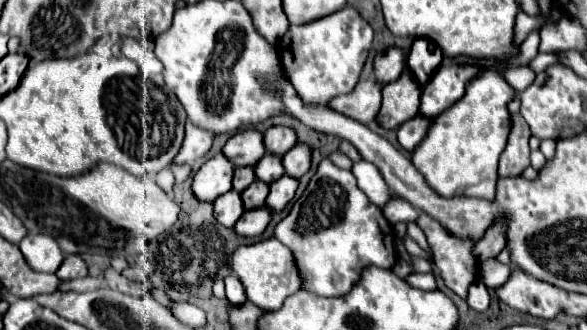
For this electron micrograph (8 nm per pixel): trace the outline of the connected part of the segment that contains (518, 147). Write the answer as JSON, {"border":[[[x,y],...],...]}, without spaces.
{"border":[[[513,114],[511,122],[513,122],[513,128],[509,134],[509,142],[499,160],[499,176],[501,178],[521,176],[521,172],[531,164],[531,160],[529,160],[531,130],[527,128],[527,122],[523,120],[521,114]]]}

